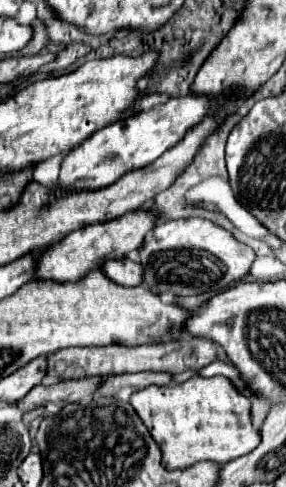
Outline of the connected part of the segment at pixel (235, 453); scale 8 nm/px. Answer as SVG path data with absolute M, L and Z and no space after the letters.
M194 376L176 386L146 386L132 394L130 404L160 446L166 470L180 470L180 466L186 468L202 460L226 464L248 454L260 442L260 430L252 424L250 398L226 376Z

